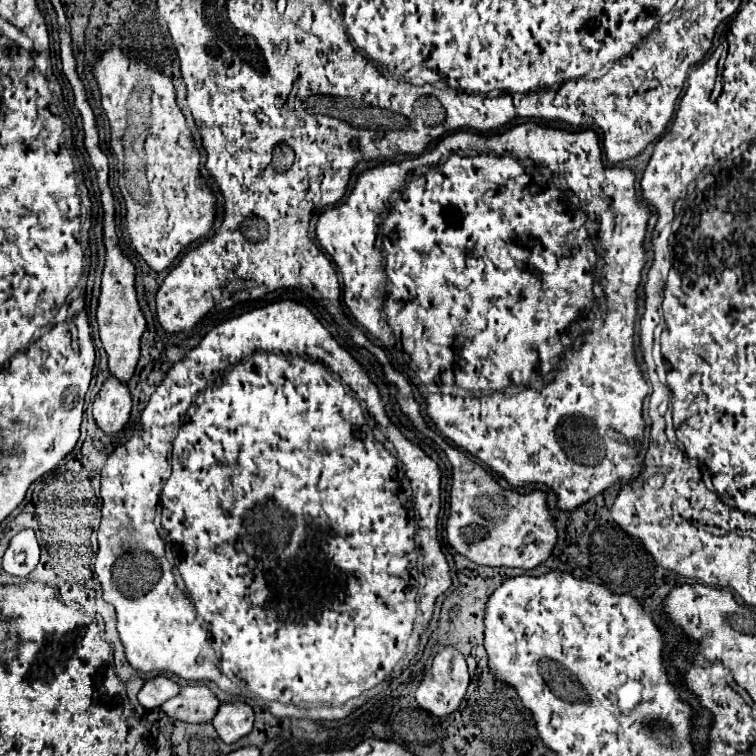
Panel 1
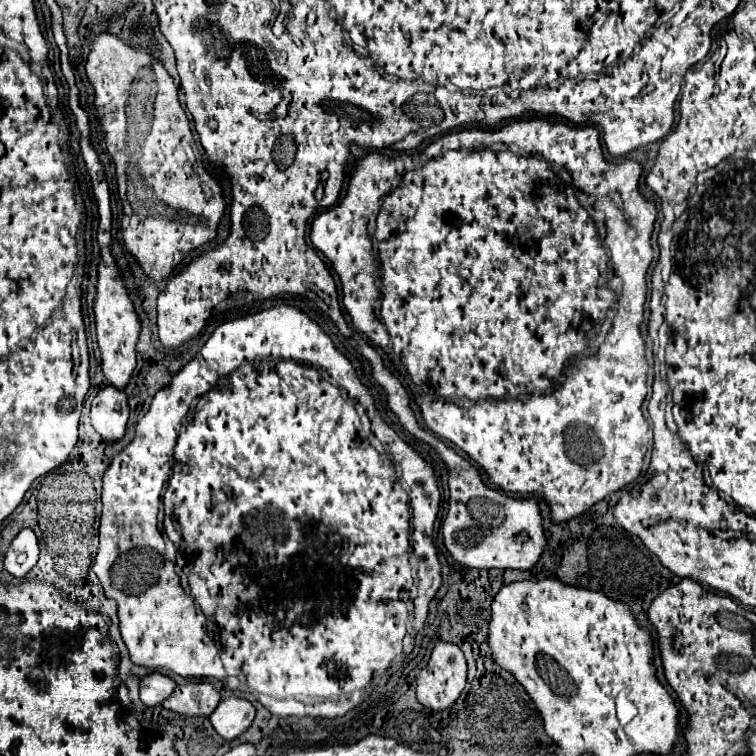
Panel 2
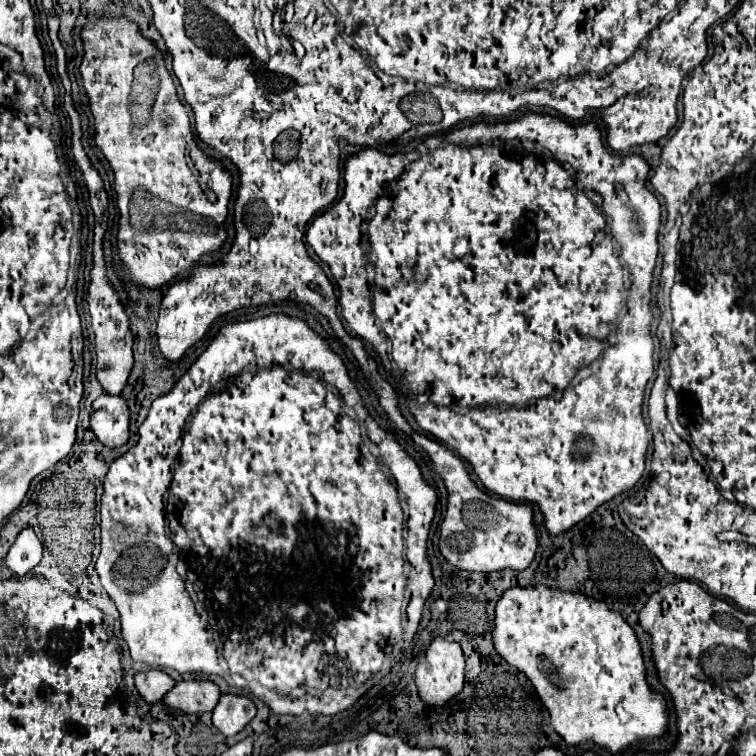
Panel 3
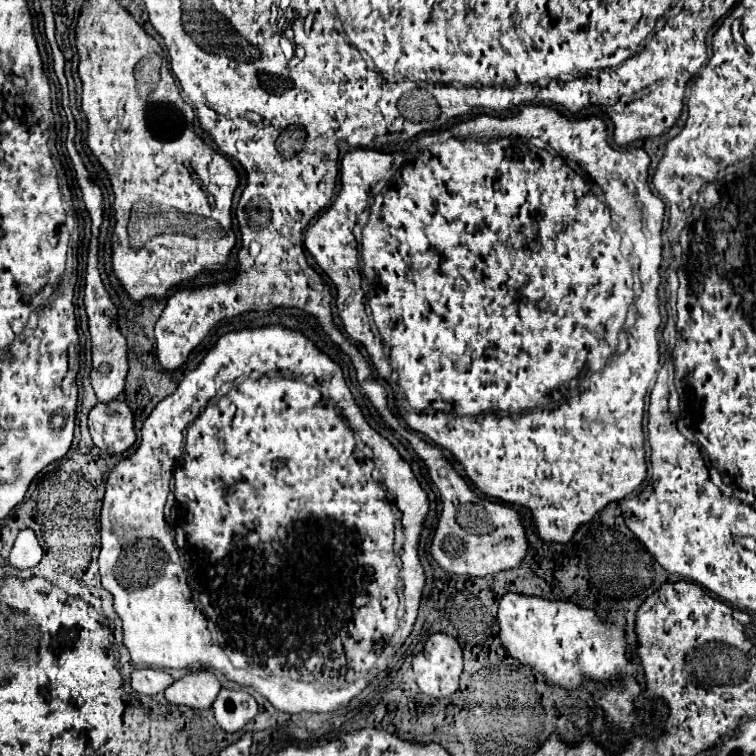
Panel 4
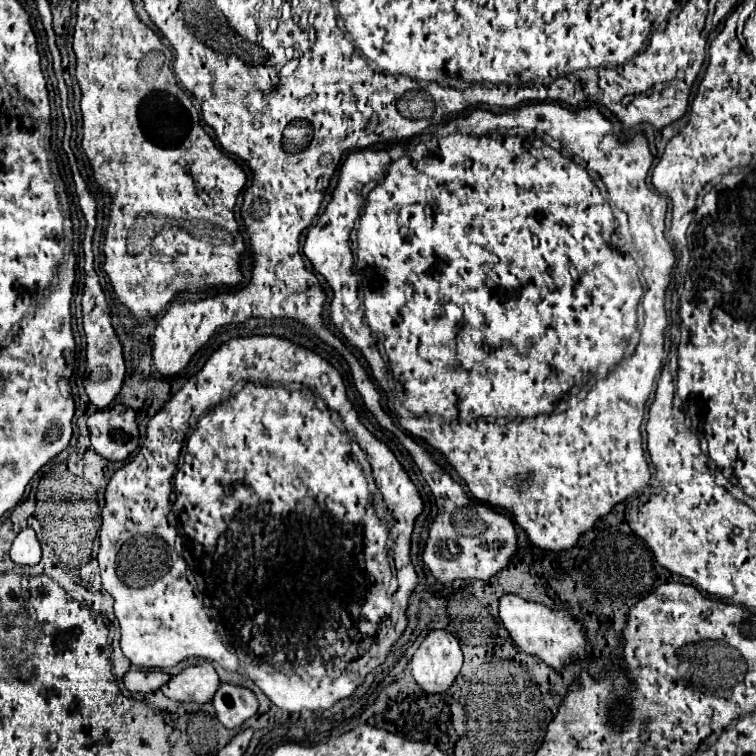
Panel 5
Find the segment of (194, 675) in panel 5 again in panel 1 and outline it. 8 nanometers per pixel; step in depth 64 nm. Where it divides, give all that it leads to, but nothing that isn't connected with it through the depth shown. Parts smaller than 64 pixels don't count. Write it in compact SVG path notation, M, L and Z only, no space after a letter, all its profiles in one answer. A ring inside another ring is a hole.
M204 684L186 686L178 692L178 696L164 702L160 708L174 720L204 724L210 722L218 712L218 698Z

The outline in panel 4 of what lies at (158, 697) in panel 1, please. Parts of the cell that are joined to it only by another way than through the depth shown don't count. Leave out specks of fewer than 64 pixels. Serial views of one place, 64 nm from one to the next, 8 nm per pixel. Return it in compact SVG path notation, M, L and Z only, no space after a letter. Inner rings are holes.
M134 670L132 672L132 688L138 694L146 694L146 696L162 694L172 682L174 678L162 670Z

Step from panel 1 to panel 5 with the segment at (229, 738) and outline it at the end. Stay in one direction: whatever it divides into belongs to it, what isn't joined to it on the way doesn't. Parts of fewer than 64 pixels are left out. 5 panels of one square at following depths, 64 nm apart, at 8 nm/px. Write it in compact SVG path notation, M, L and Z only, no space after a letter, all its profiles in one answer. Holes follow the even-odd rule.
M222 684L212 700L218 720L224 728L240 728L248 718L258 712L258 700L248 688Z

